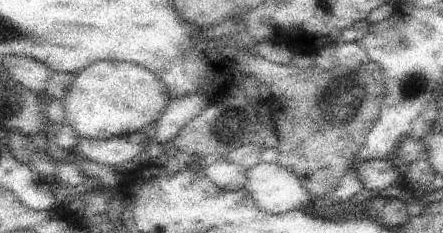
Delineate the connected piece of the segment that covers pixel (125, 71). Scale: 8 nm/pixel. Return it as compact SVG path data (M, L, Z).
M98 61L90 66L87 66L84 70L81 70L76 74L74 82L70 85L69 93L65 98L65 114L67 125L73 126L75 128L78 139L111 139L112 137L121 137L127 134L134 134L144 126L153 124L159 119L159 116L168 108L170 104L170 99L168 98L168 91L165 86L149 71L143 66L131 63L131 62L120 62L120 61Z

